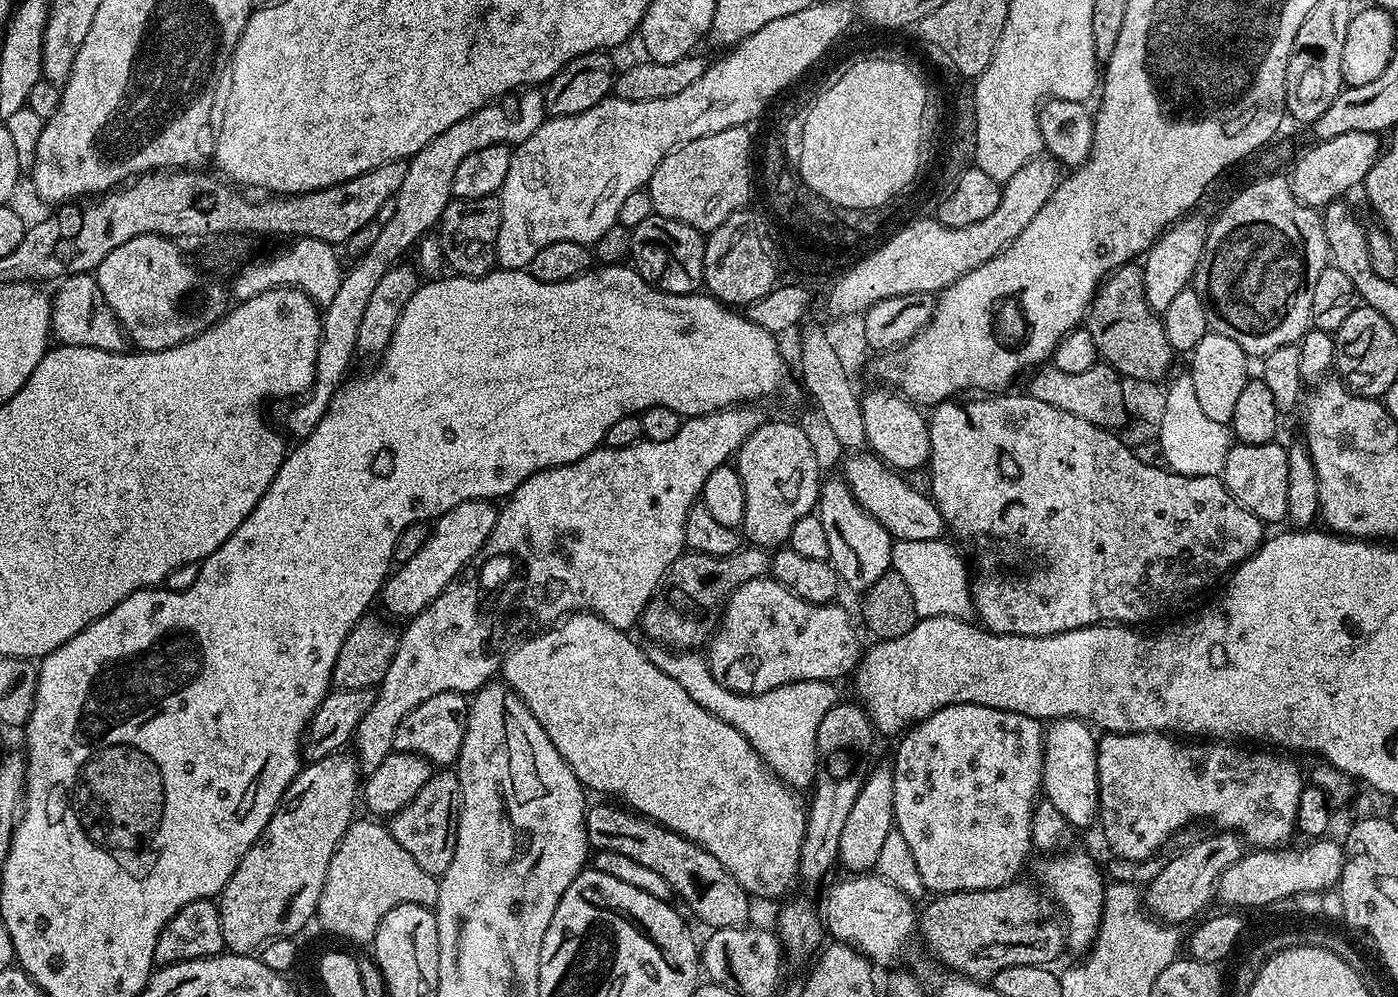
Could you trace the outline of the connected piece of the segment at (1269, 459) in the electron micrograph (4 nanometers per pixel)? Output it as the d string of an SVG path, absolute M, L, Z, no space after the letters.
M1280 442L1271 444L1233 443L1225 451L1222 461L1222 479L1228 493L1234 497L1250 514L1254 514L1265 525L1272 526L1283 521L1288 514L1286 493L1290 483L1290 466L1288 465L1288 448Z

